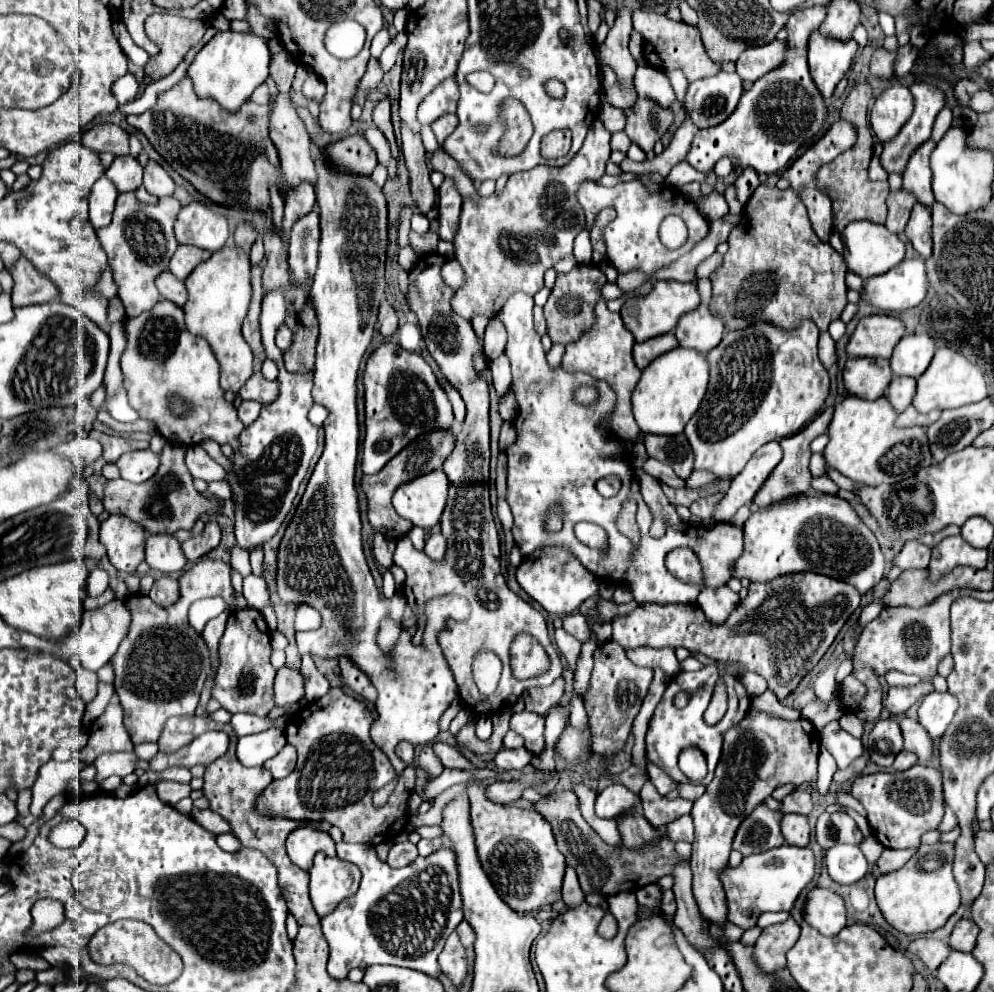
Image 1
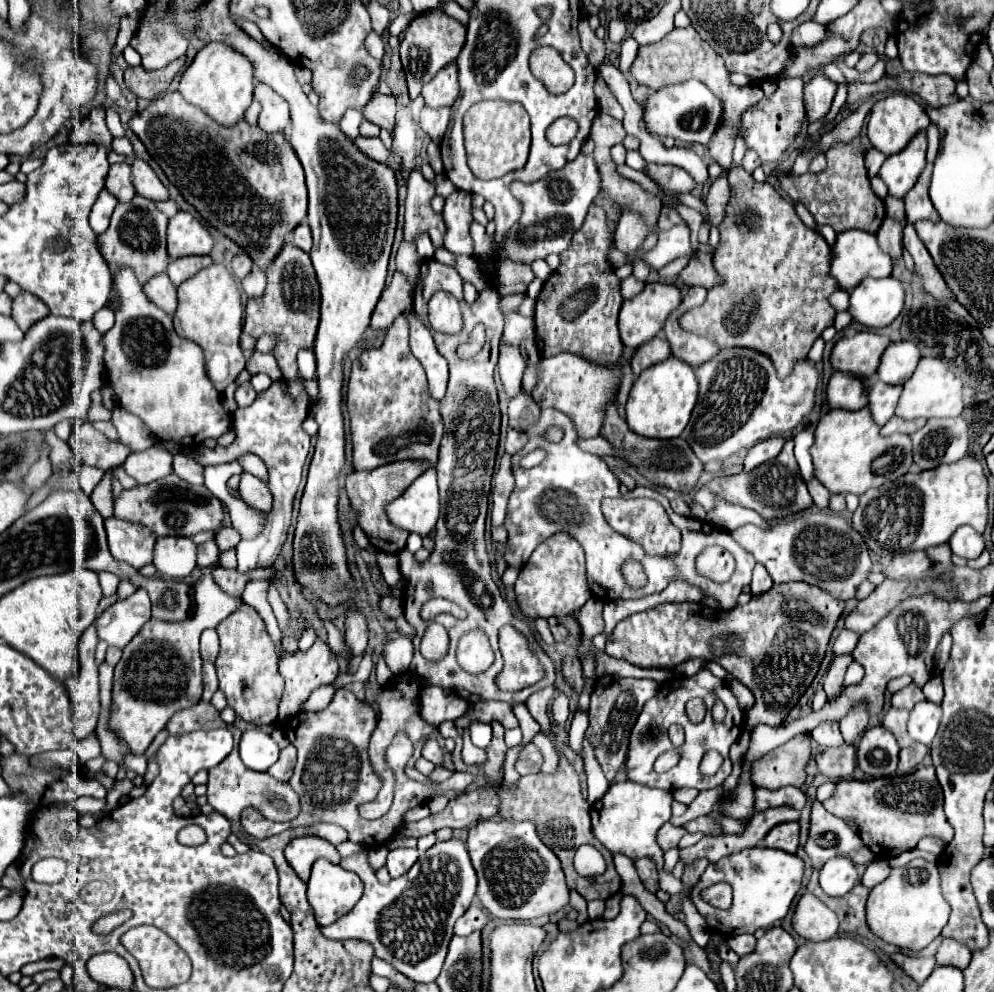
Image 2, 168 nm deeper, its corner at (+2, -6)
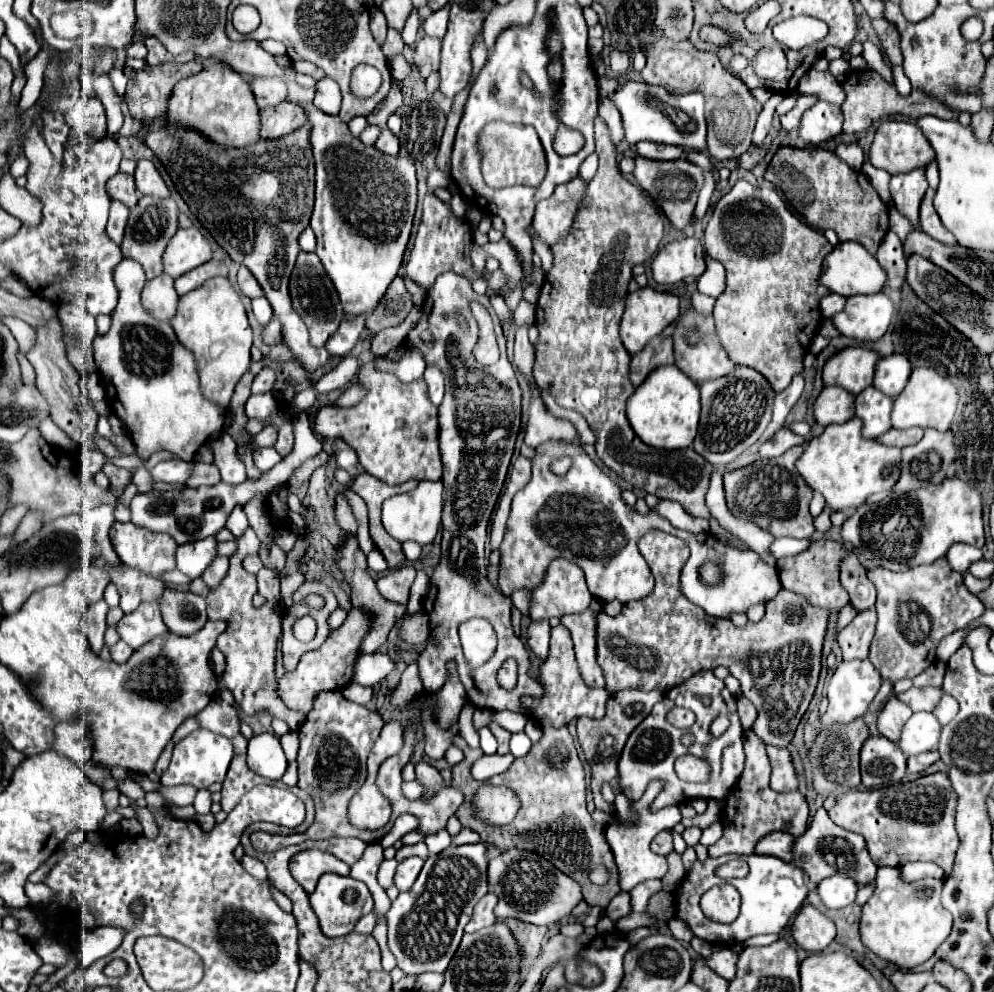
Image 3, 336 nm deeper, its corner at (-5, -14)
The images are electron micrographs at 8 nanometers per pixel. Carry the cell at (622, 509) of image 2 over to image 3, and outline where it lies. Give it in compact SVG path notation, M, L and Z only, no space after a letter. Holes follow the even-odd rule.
M648 532L638 544L640 544L642 556L646 558L656 578L656 586L648 596L628 602L618 616L612 618L606 612L600 612L596 616L596 646L598 646L596 656L606 678L606 690L610 694L616 694L620 690L666 692L678 686L680 682L688 680L700 670L728 666L730 674L740 680L744 696L758 710L758 718L752 726L756 736L766 746L786 748L792 742L796 726L802 720L818 684L820 652L822 652L822 640L826 634L828 612L822 608L814 608L812 604L806 604L802 596L782 588L778 596L766 604L766 616L758 624L748 622L744 628L736 628L730 620L708 616L702 608L692 604L680 592L680 570L690 556L686 544L680 538L664 532Z

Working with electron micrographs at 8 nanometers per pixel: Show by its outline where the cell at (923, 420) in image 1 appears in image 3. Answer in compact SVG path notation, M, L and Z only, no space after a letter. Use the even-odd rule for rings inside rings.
M908 428L908 430L886 430L882 436L878 436L876 440L884 446L898 446L898 448L904 448L904 446L910 446L910 444L916 444L920 438L924 436L924 430L922 428Z

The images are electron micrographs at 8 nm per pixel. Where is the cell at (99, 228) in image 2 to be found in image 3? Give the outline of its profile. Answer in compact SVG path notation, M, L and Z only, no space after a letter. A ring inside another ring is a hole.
M112 202L106 232L108 232L108 236L110 236L116 244L122 244L126 222L128 222L128 208L126 208L122 202Z

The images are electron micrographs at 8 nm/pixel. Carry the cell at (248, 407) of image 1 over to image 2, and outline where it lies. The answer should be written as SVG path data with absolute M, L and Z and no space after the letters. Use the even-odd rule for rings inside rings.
M247 382L247 384L239 386L239 388L237 388L237 392L235 392L237 406L239 406L239 408L247 408L247 406L251 406L251 404L253 404L253 400L255 400L255 396L257 396L257 392L253 390L251 382Z

